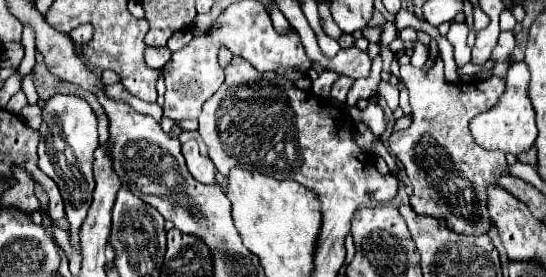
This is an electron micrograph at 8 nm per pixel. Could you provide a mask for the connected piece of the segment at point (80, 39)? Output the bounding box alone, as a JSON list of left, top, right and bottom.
[69,24,93,46]

